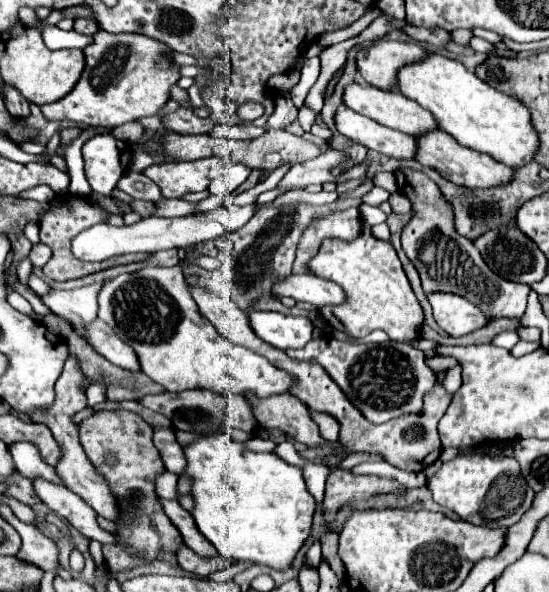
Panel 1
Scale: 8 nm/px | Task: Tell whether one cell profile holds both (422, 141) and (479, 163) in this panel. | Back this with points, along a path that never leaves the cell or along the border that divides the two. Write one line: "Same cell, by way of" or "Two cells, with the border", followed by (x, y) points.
Same cell, by way of (444, 155)

